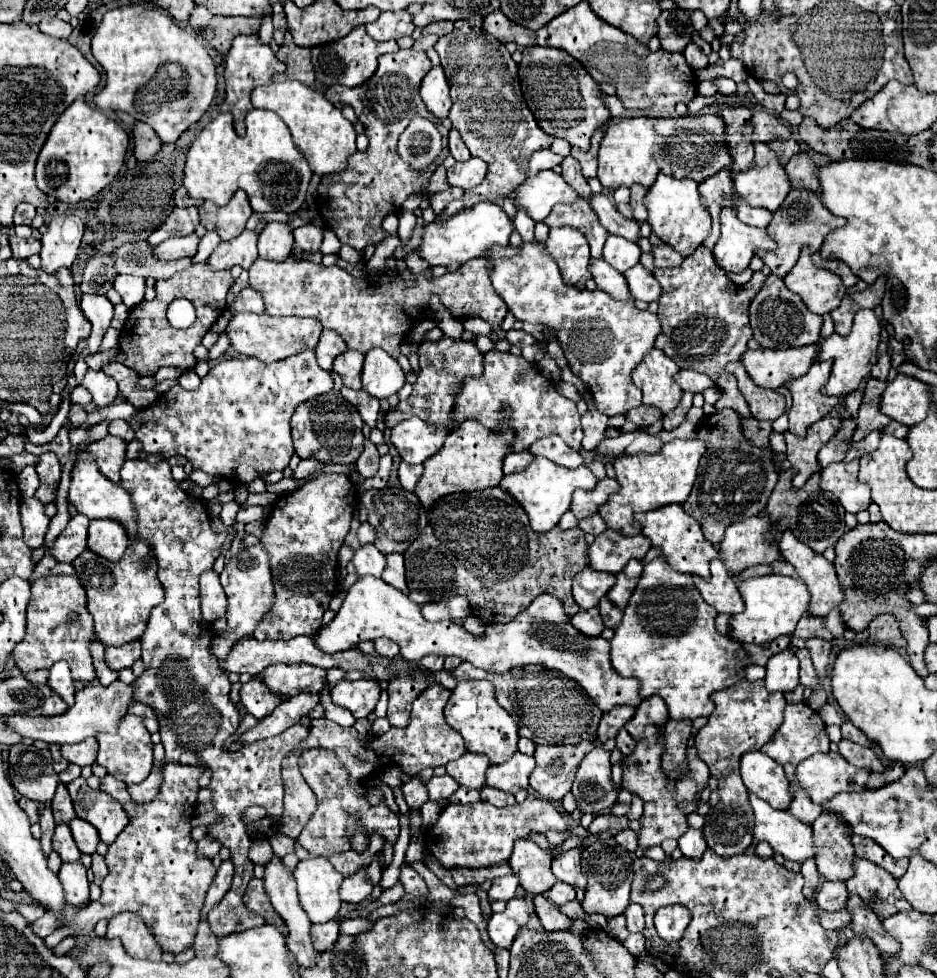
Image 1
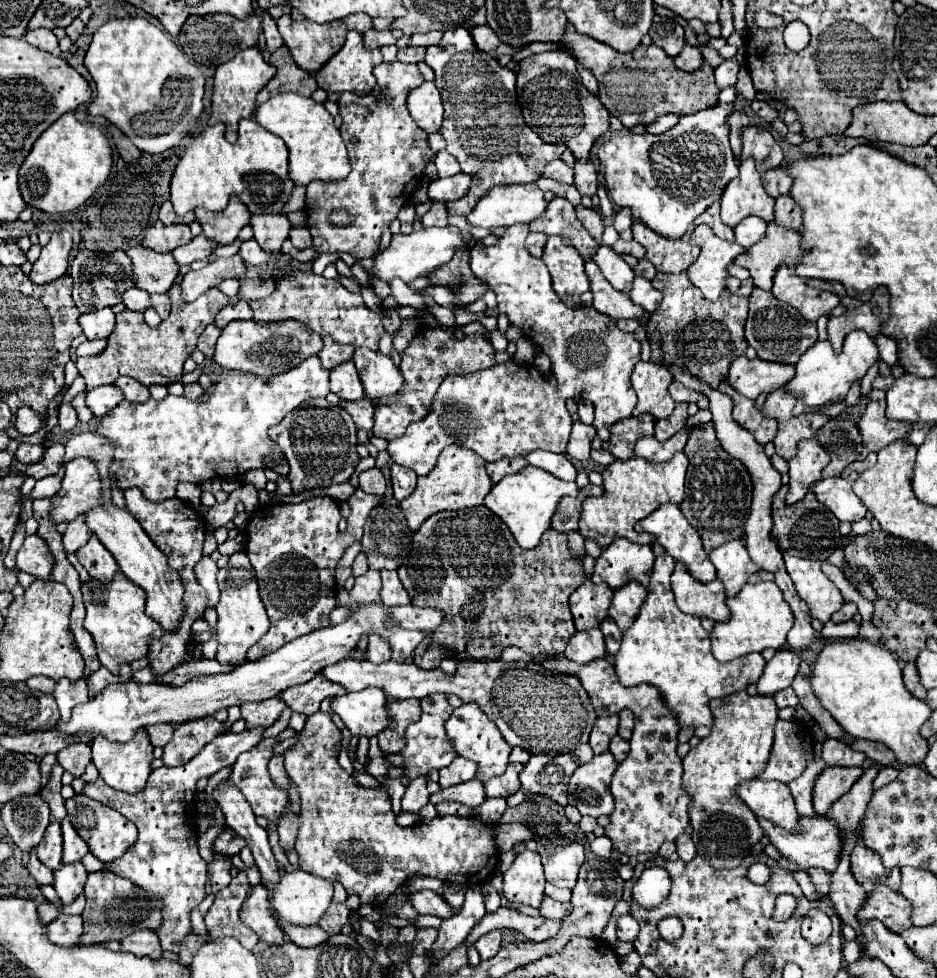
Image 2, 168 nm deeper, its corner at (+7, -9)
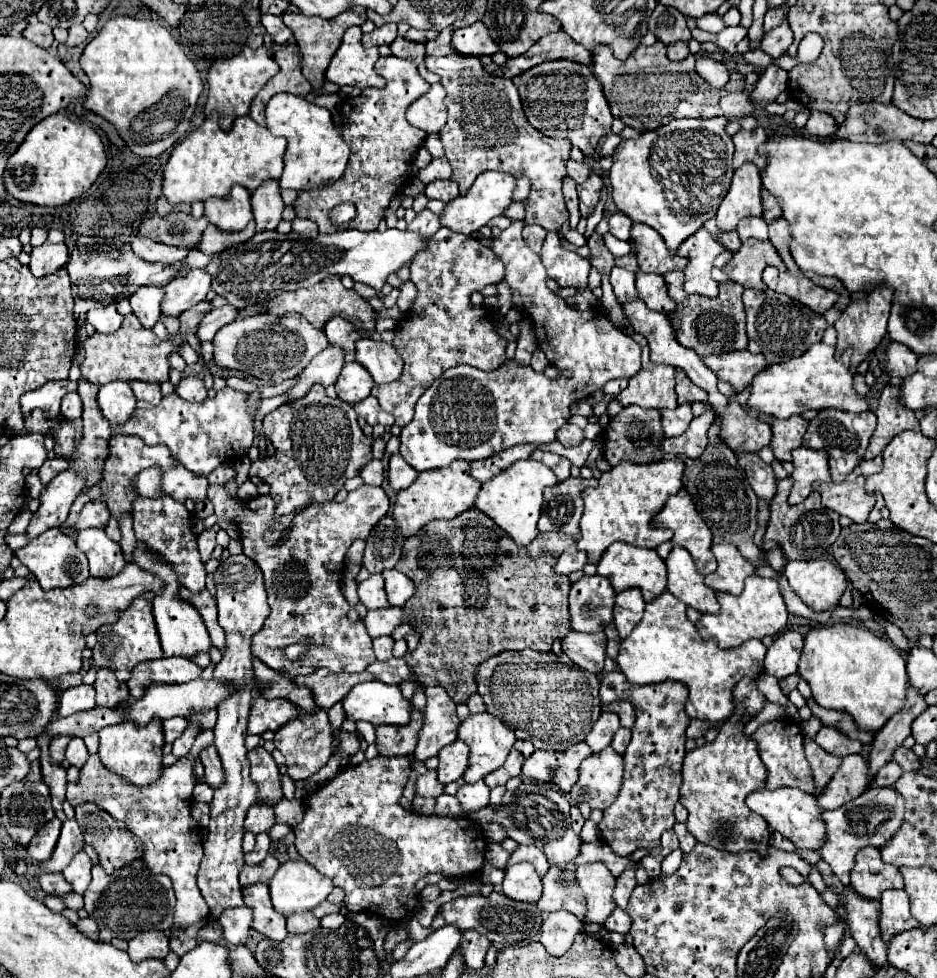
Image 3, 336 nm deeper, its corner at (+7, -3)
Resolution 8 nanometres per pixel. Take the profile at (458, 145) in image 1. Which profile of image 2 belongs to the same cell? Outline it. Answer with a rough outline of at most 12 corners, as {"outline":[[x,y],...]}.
{"outline":[[447,151],[437,153],[439,177],[451,177],[461,171],[457,159]]}

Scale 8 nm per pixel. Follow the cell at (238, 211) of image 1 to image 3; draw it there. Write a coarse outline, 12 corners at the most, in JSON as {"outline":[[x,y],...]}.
{"outline":[[235,185],[207,199],[205,217],[223,231],[253,219],[251,193]]}

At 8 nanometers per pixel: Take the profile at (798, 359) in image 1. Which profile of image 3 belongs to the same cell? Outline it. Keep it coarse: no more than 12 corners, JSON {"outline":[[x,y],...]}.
{"outline":[[747,349],[709,355],[703,363],[735,391],[769,365]]}

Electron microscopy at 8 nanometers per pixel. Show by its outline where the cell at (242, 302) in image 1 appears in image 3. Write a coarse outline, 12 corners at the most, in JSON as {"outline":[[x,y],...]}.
{"outline":[[233,305],[205,313],[199,327],[199,341],[213,341],[223,325],[235,321]]}

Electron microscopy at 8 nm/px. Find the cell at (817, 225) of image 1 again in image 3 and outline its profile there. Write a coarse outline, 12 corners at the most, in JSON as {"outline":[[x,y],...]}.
{"outline":[[747,239],[723,267],[745,289],[767,291],[767,265],[785,271],[769,241]]}

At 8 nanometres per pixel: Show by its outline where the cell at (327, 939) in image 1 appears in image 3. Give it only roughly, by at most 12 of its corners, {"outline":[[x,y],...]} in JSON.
{"outline":[[313,913],[287,917],[289,933],[307,933],[319,927]]}

